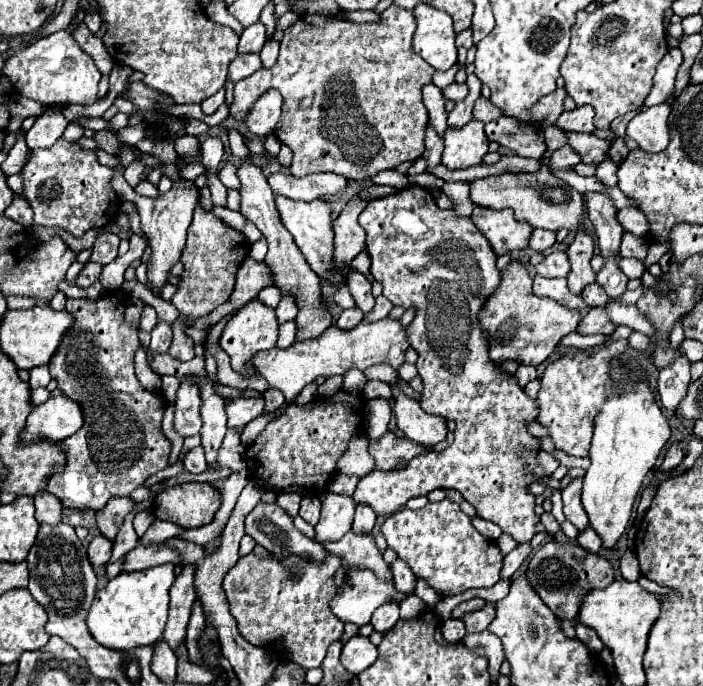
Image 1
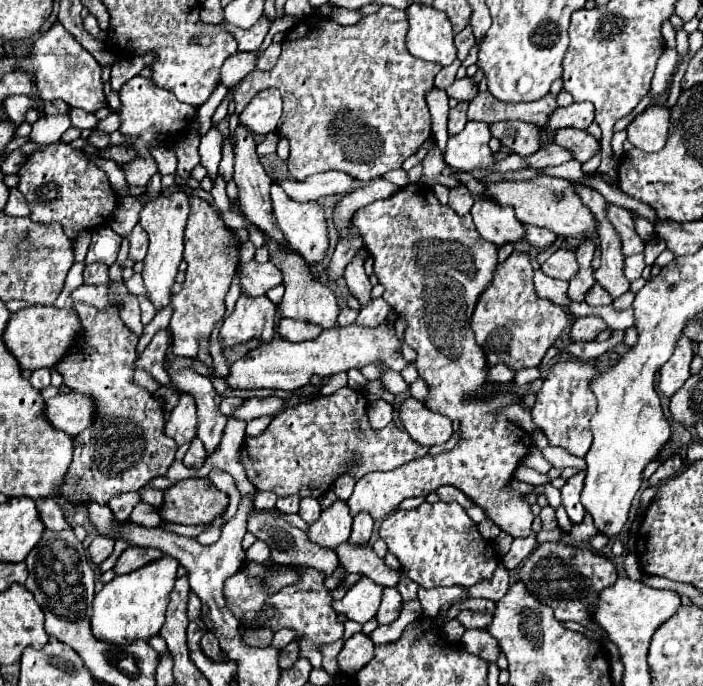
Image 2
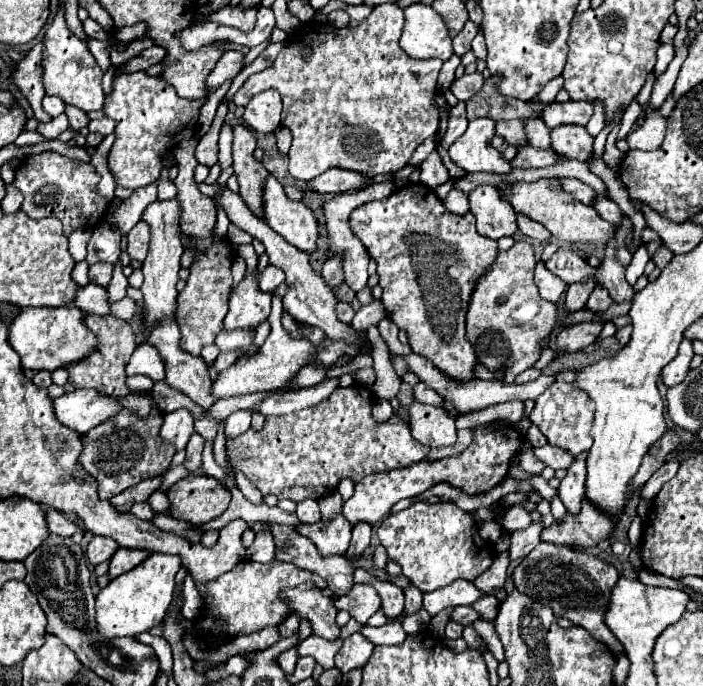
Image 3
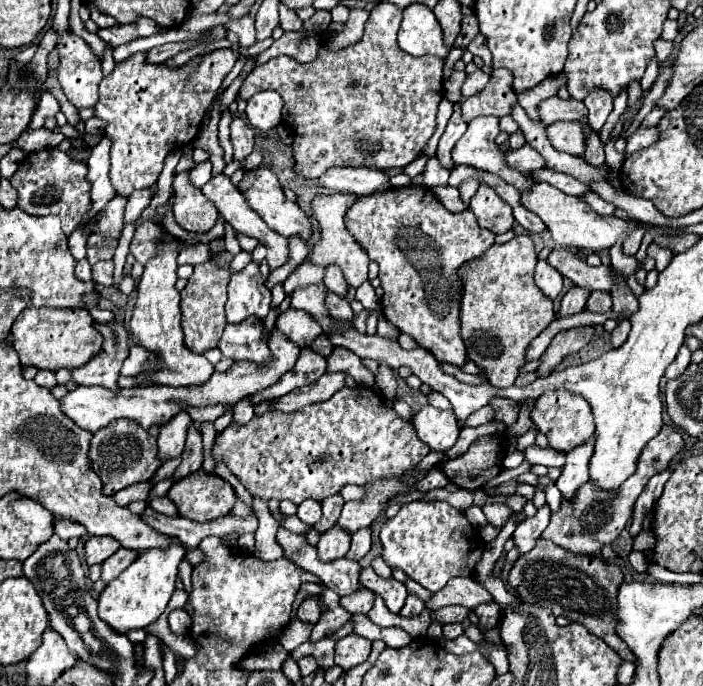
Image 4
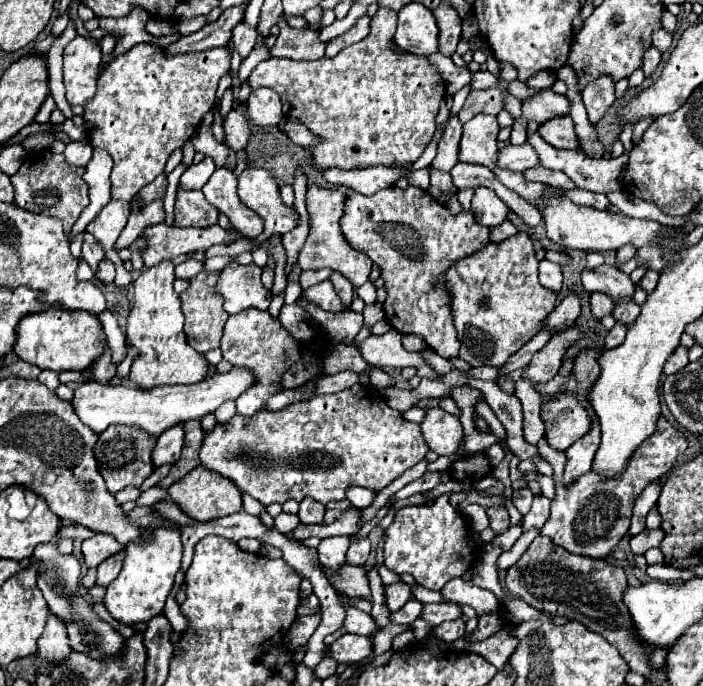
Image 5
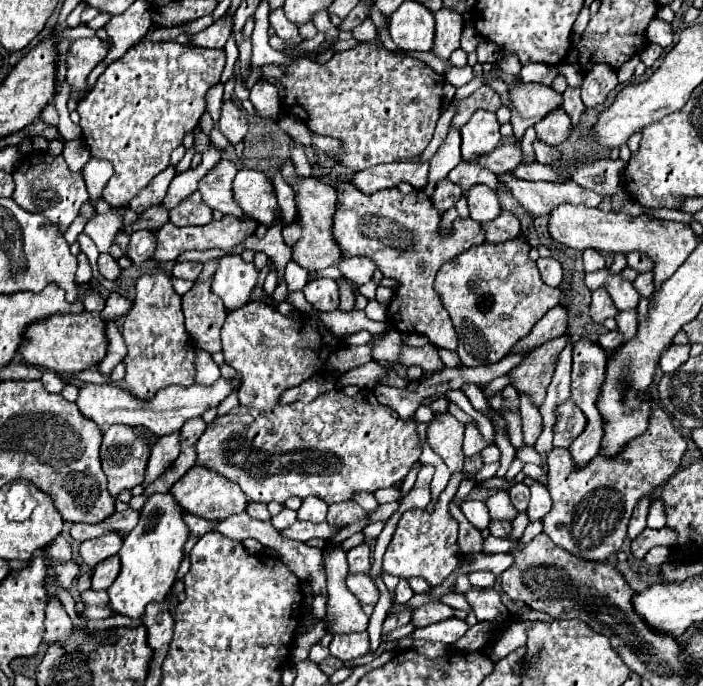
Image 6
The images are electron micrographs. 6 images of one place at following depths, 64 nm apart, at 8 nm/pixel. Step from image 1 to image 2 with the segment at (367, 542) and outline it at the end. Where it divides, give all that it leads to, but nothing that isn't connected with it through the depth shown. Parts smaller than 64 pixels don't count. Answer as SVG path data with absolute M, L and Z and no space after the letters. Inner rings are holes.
M342 542L334 552L338 554L338 560L346 568L346 572L364 574L382 586L396 586L398 584L398 578L400 578L398 572L388 568L384 564L384 560L376 556L376 552L370 544L356 546L350 542Z

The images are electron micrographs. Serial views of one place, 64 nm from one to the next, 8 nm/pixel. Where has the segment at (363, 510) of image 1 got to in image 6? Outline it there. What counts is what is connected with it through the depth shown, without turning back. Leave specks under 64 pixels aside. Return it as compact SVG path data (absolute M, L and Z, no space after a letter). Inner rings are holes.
M368 542L358 544L356 548L348 550L348 566L354 574L370 574L370 546Z

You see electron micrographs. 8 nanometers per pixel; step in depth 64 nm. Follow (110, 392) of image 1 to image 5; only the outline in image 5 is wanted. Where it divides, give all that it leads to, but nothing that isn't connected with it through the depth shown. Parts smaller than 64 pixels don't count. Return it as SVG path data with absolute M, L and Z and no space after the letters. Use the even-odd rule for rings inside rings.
M106 350L98 360L94 360L94 364L86 372L94 382L110 384L110 380L116 376L116 364L112 362L112 352ZM114 424L114 426L108 426L102 434L98 434L98 442L94 444L94 456L110 494L116 494L118 490L130 484L140 486L152 474L154 470L152 448L154 446L156 446L156 436L146 434L146 430L142 430L140 426Z

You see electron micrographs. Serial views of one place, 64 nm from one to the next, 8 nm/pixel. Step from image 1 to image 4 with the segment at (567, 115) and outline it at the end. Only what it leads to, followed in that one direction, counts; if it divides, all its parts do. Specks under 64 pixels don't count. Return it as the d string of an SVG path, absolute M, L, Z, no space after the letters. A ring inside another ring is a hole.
M558 96L544 100L540 106L540 120L544 124L554 124L554 122L562 122L562 120L570 120L570 122L582 122L588 116L588 108L584 106L584 102L578 100L560 100Z

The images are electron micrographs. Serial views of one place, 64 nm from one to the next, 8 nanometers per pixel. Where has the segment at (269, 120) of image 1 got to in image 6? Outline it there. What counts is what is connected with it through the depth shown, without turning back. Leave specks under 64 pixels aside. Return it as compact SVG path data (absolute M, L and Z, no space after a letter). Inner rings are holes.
M256 82L254 88L250 90L250 102L254 104L256 114L262 120L276 120L280 112L280 102L278 102L278 88L270 86L268 82Z

